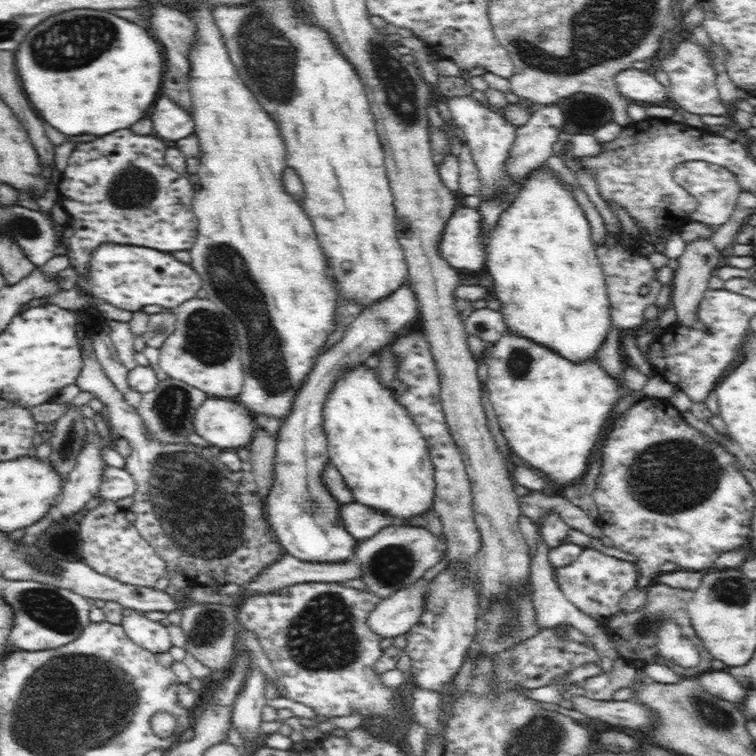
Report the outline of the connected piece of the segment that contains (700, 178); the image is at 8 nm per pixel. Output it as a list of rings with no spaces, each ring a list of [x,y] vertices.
[[[689,160],[676,164],[673,179],[697,200],[697,207],[686,219],[716,227],[728,222],[741,193],[738,180],[728,169],[703,160]]]

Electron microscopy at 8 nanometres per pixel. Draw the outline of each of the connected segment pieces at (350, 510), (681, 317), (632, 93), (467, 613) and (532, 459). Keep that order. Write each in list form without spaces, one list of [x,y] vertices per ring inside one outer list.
[[[356,500],[342,506],[342,517],[346,528],[355,539],[370,538],[389,524],[397,523],[391,516],[372,510]]]
[[[708,238],[696,240],[692,244],[686,244],[683,254],[677,258],[679,267],[674,271],[674,278],[670,281],[671,298],[670,306],[676,313],[676,322],[683,324],[687,328],[700,327],[698,321],[698,306],[705,296],[708,288],[708,280],[713,276],[714,267],[723,259],[723,254],[719,253]]]
[[[630,67],[616,74],[615,83],[628,100],[646,105],[662,105],[670,101],[668,89],[662,86],[651,70]]]
[[[446,572],[446,574],[442,574],[442,576],[438,576],[438,578],[434,578],[428,584],[428,596],[426,596],[425,603],[423,604],[424,611],[421,613],[420,620],[415,624],[416,628],[411,628],[410,633],[412,633],[412,638],[407,638],[407,644],[403,649],[403,652],[407,652],[412,656],[412,662],[410,668],[412,669],[412,678],[416,680],[416,684],[418,686],[424,686],[426,689],[436,690],[436,688],[440,688],[442,686],[442,690],[444,690],[444,686],[450,682],[448,678],[452,676],[452,674],[456,674],[458,672],[458,668],[462,668],[462,664],[464,664],[464,658],[466,658],[466,654],[468,654],[468,650],[470,650],[470,646],[474,644],[474,636],[476,636],[478,624],[478,616],[480,616],[480,600],[481,595],[479,598],[476,598],[476,590],[472,588],[472,580],[468,580],[468,584],[466,584],[466,588],[460,588],[458,586],[458,582],[454,580],[454,574],[452,572]]]
[[[506,329],[498,342],[490,344],[490,358],[487,359],[488,398],[493,406],[501,433],[514,452],[528,460],[534,468],[544,470],[556,484],[568,484],[582,476],[588,458],[602,436],[604,424],[613,419],[613,408],[620,398],[618,394],[621,379],[608,374],[598,358],[588,359],[580,364],[565,360],[560,354],[546,349],[528,339],[516,337]]]

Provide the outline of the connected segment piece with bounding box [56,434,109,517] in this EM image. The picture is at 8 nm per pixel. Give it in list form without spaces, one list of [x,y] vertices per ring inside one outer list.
[[[90,434],[88,442],[78,456],[74,470],[69,472],[62,484],[62,497],[56,505],[62,517],[71,517],[79,512],[97,491],[103,466],[106,465],[100,457],[100,448],[109,444],[103,442],[98,434]]]

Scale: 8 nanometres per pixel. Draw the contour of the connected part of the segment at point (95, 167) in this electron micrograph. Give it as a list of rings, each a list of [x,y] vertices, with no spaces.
[[[118,130],[116,134],[108,134],[102,138],[94,138],[90,142],[76,144],[70,152],[67,166],[56,176],[58,187],[58,203],[69,214],[74,232],[69,239],[66,258],[71,268],[77,274],[77,286],[82,294],[94,296],[86,282],[89,282],[89,263],[91,254],[100,244],[114,242],[154,248],[160,252],[172,253],[189,251],[195,244],[199,230],[192,201],[197,185],[186,175],[172,170],[165,161],[166,150],[170,142],[161,139],[156,134],[134,134],[128,130]]]

